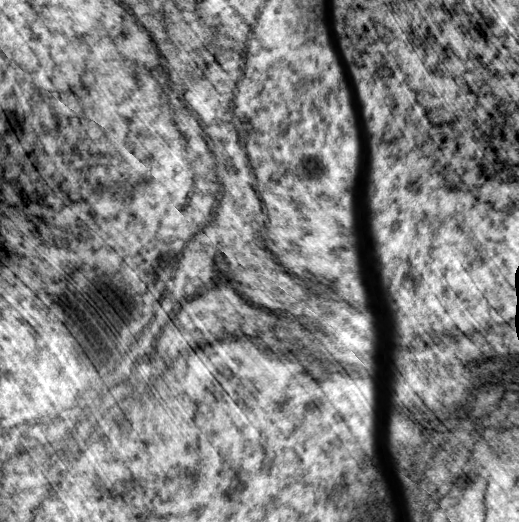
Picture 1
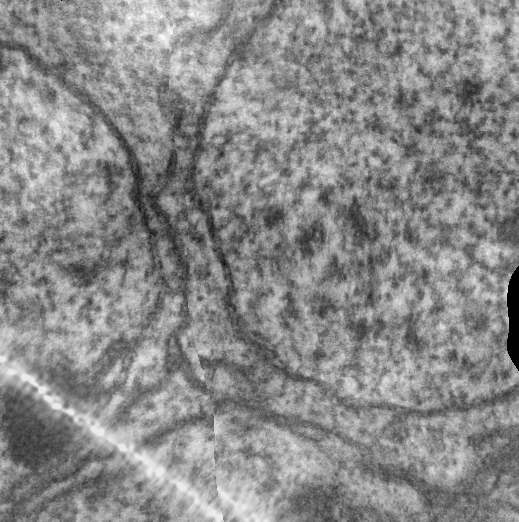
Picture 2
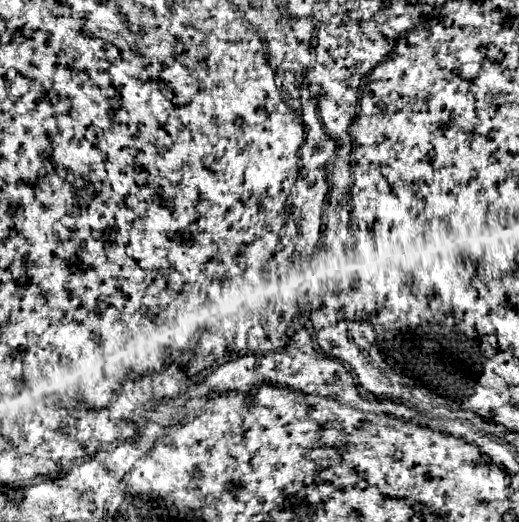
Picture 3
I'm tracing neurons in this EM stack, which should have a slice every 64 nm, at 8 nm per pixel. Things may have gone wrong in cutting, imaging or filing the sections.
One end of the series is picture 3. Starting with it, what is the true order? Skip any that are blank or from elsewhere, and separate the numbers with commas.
3, 2, 1

